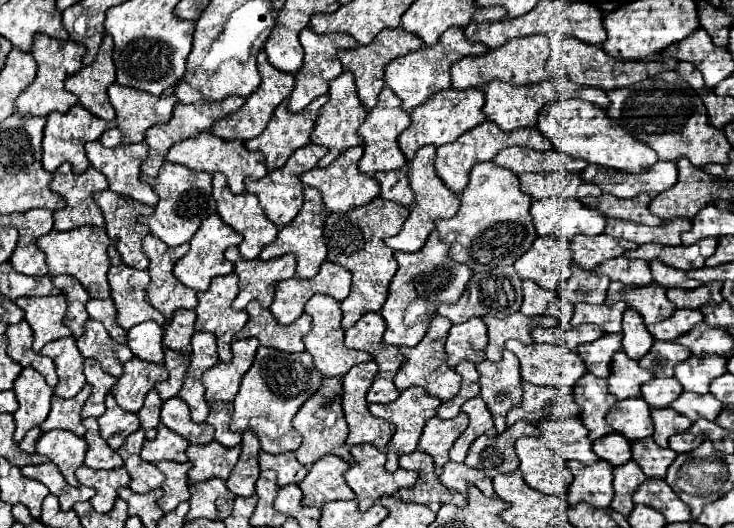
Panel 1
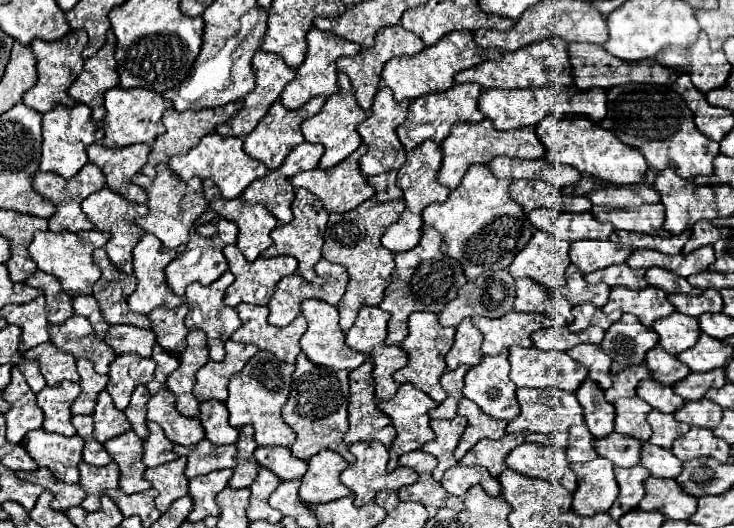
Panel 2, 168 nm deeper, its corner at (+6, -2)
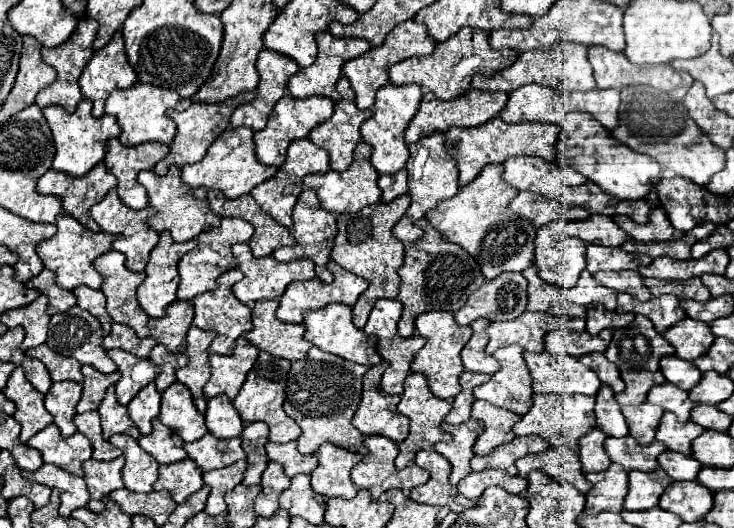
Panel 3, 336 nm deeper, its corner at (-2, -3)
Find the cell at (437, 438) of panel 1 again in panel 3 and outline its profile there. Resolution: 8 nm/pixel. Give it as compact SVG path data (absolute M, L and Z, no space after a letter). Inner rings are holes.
M470 419L462 425L442 423L442 429L452 433L452 441L436 443L434 449L452 463L450 483L456 487L460 483L460 479L464 479L470 473L470 459L474 457L474 443L480 437L478 421Z

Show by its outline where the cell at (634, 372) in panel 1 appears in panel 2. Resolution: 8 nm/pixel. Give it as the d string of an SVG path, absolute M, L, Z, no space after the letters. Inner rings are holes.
M644 364L620 368L612 374L612 386L606 390L606 400L614 402L618 398L632 398L636 396L636 386L640 380L650 378L650 372Z

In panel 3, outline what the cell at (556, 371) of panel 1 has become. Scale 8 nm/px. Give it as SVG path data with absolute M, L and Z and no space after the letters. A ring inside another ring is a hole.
M524 353L524 361L534 381L534 393L596 395L602 385L598 375L572 355Z

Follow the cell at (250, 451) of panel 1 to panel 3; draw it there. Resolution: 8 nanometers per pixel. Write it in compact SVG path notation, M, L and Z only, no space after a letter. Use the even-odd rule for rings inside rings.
M260 421L244 425L240 433L240 441L242 441L242 449L246 451L246 461L248 461L242 485L258 485L268 465L268 457L264 451L264 445L268 443L268 425Z

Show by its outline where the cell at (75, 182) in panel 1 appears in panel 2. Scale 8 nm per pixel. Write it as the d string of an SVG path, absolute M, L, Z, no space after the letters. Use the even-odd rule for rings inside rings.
M86 164L76 176L72 176L70 180L64 180L62 176L58 176L56 172L36 172L32 186L36 192L40 192L44 198L48 198L54 206L56 206L56 214L48 220L50 230L52 232L60 232L60 230L68 230L68 232L80 232L80 230L92 230L94 224L88 220L88 216L82 212L80 204L86 196L90 196L92 192L102 190L106 184L104 174L98 170L98 166L94 164Z

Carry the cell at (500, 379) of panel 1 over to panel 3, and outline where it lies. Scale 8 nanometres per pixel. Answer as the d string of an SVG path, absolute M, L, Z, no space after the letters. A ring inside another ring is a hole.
M500 347L494 357L502 369L490 377L488 383L474 389L476 399L484 399L496 407L526 415L532 407L532 379L522 357L522 347Z

